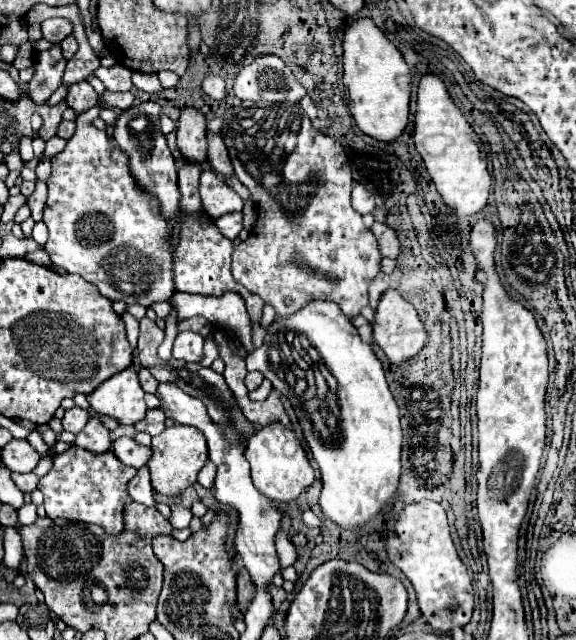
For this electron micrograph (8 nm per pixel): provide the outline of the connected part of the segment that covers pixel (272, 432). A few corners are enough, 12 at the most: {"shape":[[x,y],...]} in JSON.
{"shape":[[262,427],[248,441],[254,487],[278,503],[314,481],[294,431]]}

